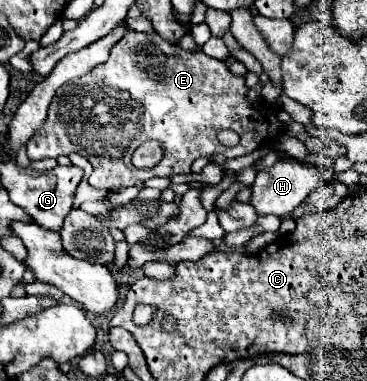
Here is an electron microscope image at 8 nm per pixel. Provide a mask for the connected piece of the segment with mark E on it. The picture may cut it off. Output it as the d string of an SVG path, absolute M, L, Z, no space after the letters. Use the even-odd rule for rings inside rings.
M130 30L114 48L110 58L104 64L98 64L92 72L86 76L70 82L72 88L64 88L64 98L54 98L58 102L52 102L52 118L48 118L46 128L40 130L30 138L26 144L26 154L30 160L42 160L42 158L58 158L60 154L70 154L78 152L90 160L94 166L90 174L90 186L100 188L100 190L120 190L126 186L136 186L138 182L146 182L152 177L169 177L170 174L188 174L190 166L196 158L200 156L212 156L212 154L222 154L226 158L236 158L254 152L262 142L270 142L278 134L290 134L304 142L310 152L318 152L330 158L338 158L346 154L346 148L326 140L326 138L316 138L308 134L300 124L292 122L288 126L283 123L290 123L291 116L280 109L276 120L276 112L272 108L266 108L266 112L254 110L246 102L246 84L242 76L234 76L222 60L210 58L204 52L188 52L180 48L178 44L172 44L168 40L156 42L158 34L140 34ZM230 128L240 136L240 144L234 148L226 148L220 144L216 138L218 130ZM146 140L158 140L162 142L164 156L160 163L153 168L136 168L132 164L132 154L136 146L140 146Z

